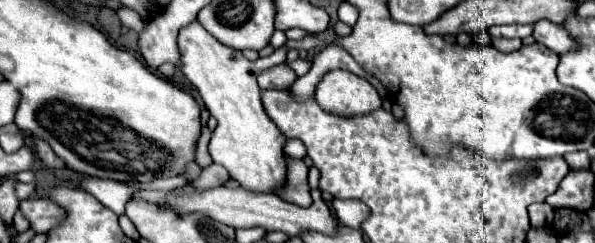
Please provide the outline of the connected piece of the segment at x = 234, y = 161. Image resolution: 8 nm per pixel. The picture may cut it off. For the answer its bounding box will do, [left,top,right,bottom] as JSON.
[179,20,287,194]

